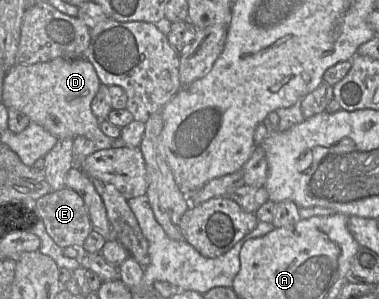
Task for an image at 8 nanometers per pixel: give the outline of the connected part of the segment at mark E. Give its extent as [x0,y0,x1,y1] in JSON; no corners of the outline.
[30,188,93,248]

